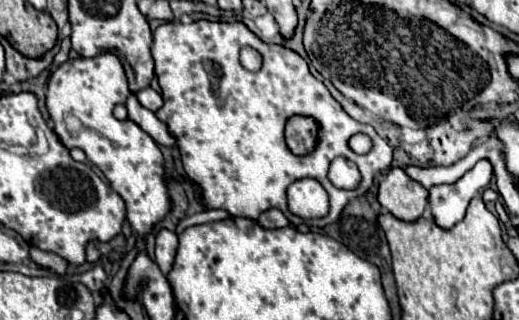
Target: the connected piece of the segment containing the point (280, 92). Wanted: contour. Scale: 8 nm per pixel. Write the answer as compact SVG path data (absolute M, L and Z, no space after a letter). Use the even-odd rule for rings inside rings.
M203 19L189 25L181 21L161 23L155 29L151 51L164 101L155 115L169 125L183 155L185 171L199 187L199 203L205 209L225 209L233 217L255 221L263 211L277 207L293 225L301 225L305 219L287 209L285 191L297 179L317 177L327 189L331 203L329 215L321 219L323 227L333 223L353 197L363 195L371 187L375 171L391 167L393 147L389 147L371 125L351 119L327 87L309 73L299 53L277 43L261 41L241 21L221 23ZM243 47L253 47L261 53L263 67L259 71L241 67L239 53ZM241 95L245 95L245 99ZM293 113L311 115L321 125L319 145L311 155L293 155L285 145L285 125ZM359 131L373 139L373 149L367 155L355 155L347 145L347 139ZM339 155L356 163L361 171L363 179L357 189L335 189L333 183L329 183L329 163Z

